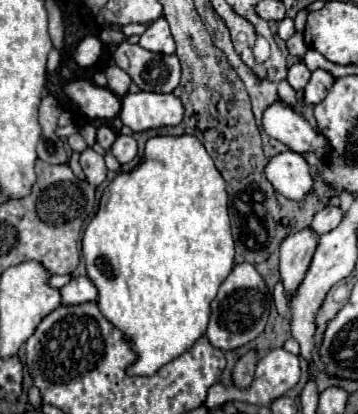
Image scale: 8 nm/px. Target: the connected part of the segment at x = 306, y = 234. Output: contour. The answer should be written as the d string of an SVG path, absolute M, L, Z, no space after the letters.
M304 228L280 244L280 276L286 294L290 296L302 282L312 254L318 244L318 234L312 228Z

